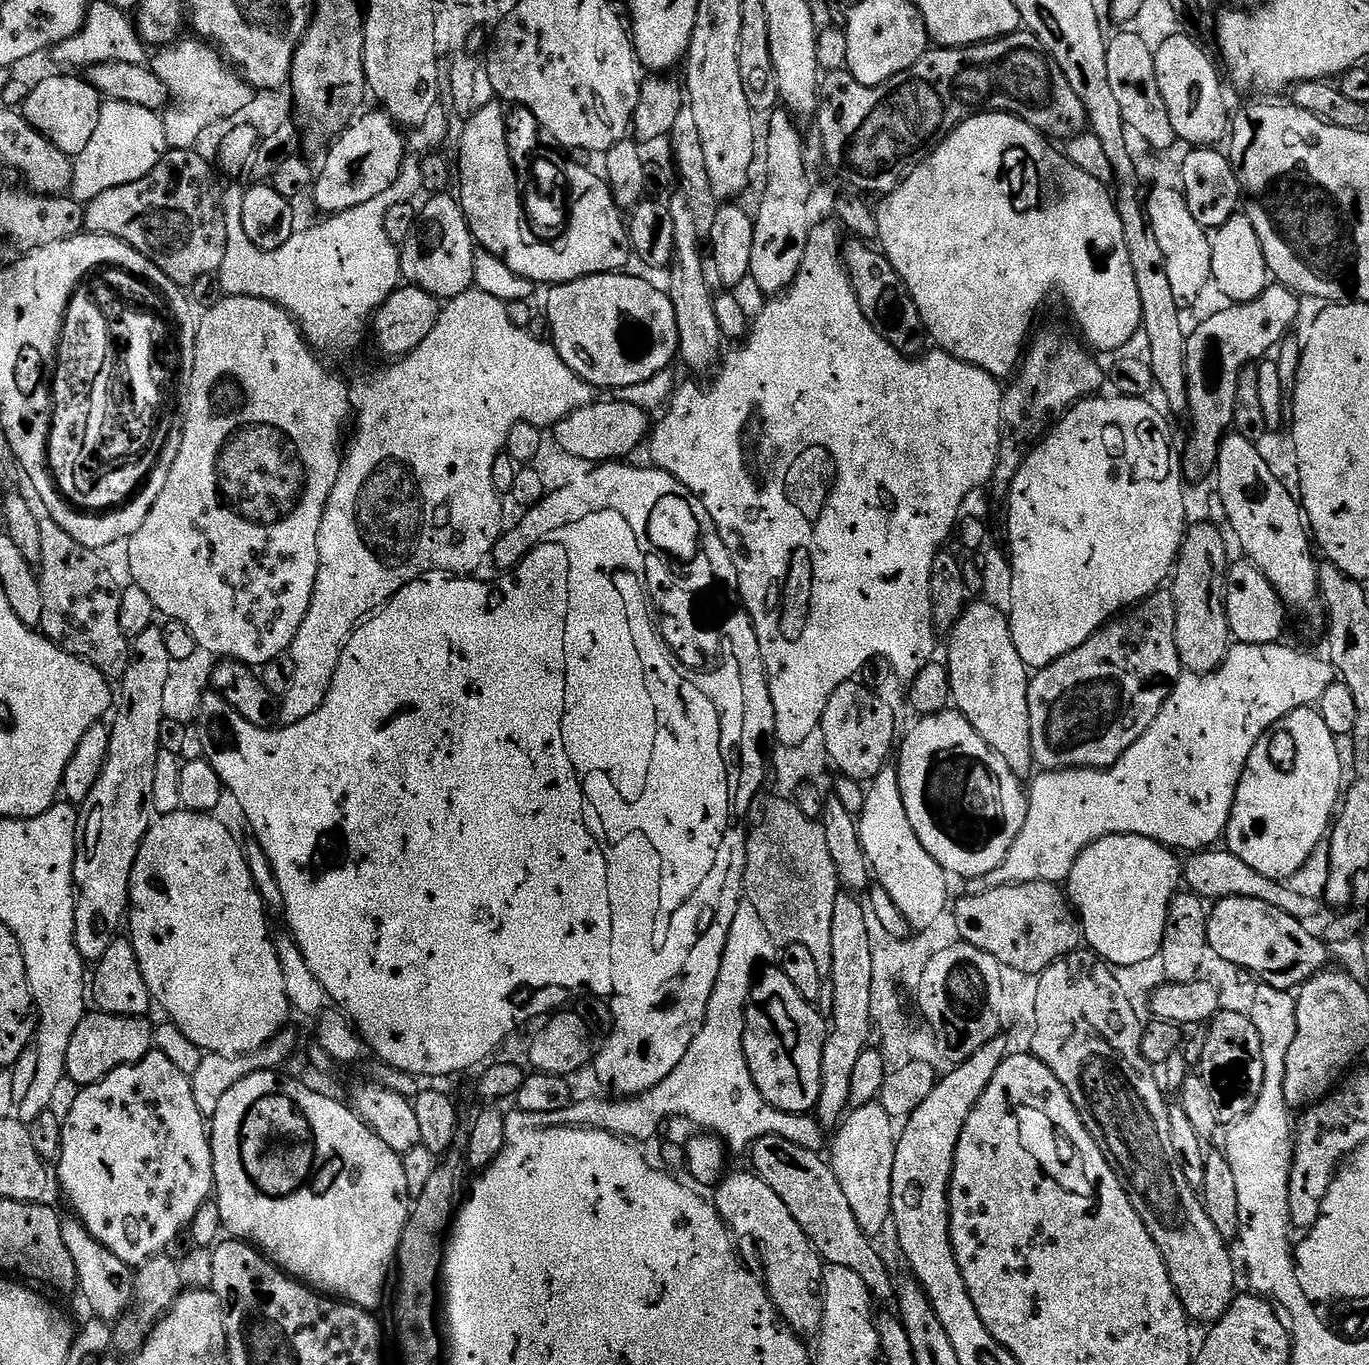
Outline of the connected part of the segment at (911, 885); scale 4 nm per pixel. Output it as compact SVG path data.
M895 767L883 768L867 785L860 816L866 818L871 812L877 812L880 816L888 816L892 812L892 820L868 820L865 824L863 821L859 825L862 850L866 854L875 879L885 888L886 893L890 894L894 905L908 919L912 930L930 927L949 907L949 877L944 867L934 862L926 846L918 842L914 826L908 824L906 806L902 802L900 773Z

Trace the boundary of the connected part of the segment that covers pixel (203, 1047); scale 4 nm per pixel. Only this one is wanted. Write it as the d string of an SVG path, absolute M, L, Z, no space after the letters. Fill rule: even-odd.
M181 810L172 812L169 816L153 819L148 832L144 835L144 841L140 843L138 858L130 874L128 887L130 907L126 913L126 928L132 931L130 939L134 946L134 954L138 954L138 966L142 970L142 978L146 978L148 993L151 994L153 1001L164 1007L164 1012L168 1015L165 1017L176 1024L178 1030L182 1030L182 1034L186 1034L186 1038L190 1038L190 1042L194 1042L194 1046L198 1046L201 1052L226 1056L244 1056L258 1050L285 1027L284 1019L287 1018L288 1012L290 1013L286 980L282 978L282 966L278 962L274 932L268 929L270 916L255 886L254 878L251 877L245 849L236 839L230 829L222 826L212 815L202 812Z

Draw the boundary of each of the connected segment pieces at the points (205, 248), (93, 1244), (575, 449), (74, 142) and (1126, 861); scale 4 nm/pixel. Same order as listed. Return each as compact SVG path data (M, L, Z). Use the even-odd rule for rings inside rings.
M173 148L164 153L164 157L158 162L158 166L154 166L154 170L150 170L150 174L146 174L142 178L138 178L138 182L130 182L126 186L114 186L114 190L106 190L106 194L98 194L98 198L87 201L84 210L84 228L93 236L113 236L122 242L126 242L134 250L138 250L138 254L142 254L154 266L158 266L158 270L162 270L166 274L166 278L170 278L174 283L181 286L189 286L195 280L200 280L203 276L219 273L222 266L222 258L226 258L226 224L223 221L223 210L220 206L221 193L216 188L216 176L212 173L212 168L199 156L199 151L190 148Z
M61 1215L60 1225L62 1242L66 1242L66 1250L70 1250L70 1258L74 1258L79 1295L84 1295L84 1300L92 1311L91 1315L105 1322L119 1320L132 1307L136 1290L133 1269L126 1262L122 1262L118 1254L110 1254L110 1250L106 1250L106 1246L102 1246L102 1242L98 1242L98 1238L90 1234L90 1230L80 1221L79 1216Z
M612 398L609 404L593 402L562 418L554 426L554 439L560 450L572 456L573 461L616 462L628 458L636 447L645 443L650 432L649 413L636 405L624 404Z
M48 76L32 88L24 100L22 115L34 130L41 132L58 150L73 158L82 154L98 127L102 97L87 79L76 76Z
M1103 836L1101 840L1095 840L1089 848L1085 848L1080 853L1080 856L1074 862L1071 874L1068 875L1066 895L1079 919L1082 936L1086 941L1087 947L1095 952L1101 960L1112 966L1130 967L1138 964L1138 962L1160 955L1163 932L1166 930L1167 910L1173 896L1178 892L1182 884L1182 864L1179 859L1176 861L1176 856L1177 853L1173 849L1167 848L1165 844L1160 844L1156 840L1151 840L1145 836Z

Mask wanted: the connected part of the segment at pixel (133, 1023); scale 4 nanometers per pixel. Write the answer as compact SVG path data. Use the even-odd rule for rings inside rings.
M89 1011L78 1022L74 1038L70 1038L70 1050L66 1050L66 1076L76 1086L97 1084L106 1074L127 1064L138 1062L154 1048L154 1024L139 1016L112 1016L109 1012Z

